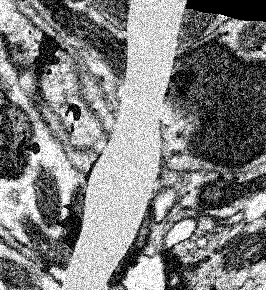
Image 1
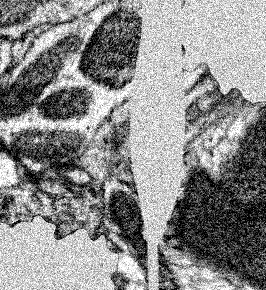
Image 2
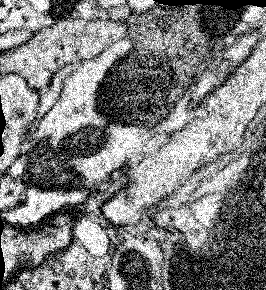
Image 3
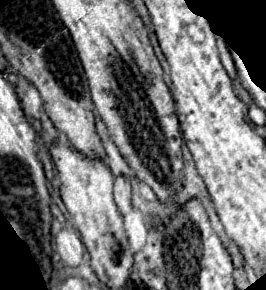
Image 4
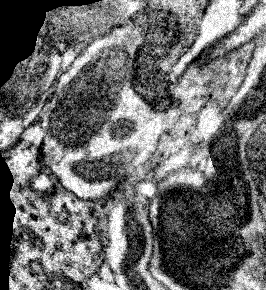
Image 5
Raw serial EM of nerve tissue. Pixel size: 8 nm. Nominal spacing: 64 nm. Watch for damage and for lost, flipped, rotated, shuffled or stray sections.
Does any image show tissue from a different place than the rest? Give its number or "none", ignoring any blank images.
4

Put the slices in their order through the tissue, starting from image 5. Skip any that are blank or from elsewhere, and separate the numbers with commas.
5, 2, 1, 3

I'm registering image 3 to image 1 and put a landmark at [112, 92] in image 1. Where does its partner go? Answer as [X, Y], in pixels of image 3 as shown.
[210, 182]

